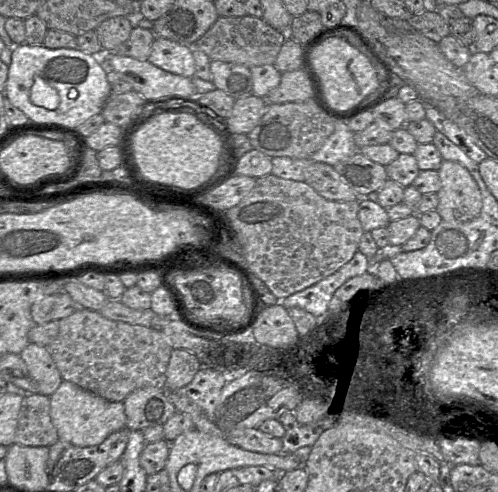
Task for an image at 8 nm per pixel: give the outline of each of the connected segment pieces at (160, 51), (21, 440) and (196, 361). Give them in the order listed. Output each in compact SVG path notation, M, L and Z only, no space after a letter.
M156 37L147 60L172 74L187 78L196 77L192 46Z
M32 393L23 397L14 443L50 447L59 440L50 416L50 396Z
M173 349L166 369L166 388L176 391L188 385L202 367L202 359L185 349Z

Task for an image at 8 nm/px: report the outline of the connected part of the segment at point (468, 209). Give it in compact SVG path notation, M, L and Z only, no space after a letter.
M443 160L438 175L441 187L437 192L436 211L447 222L466 222L481 211L479 187L469 171L461 164Z

